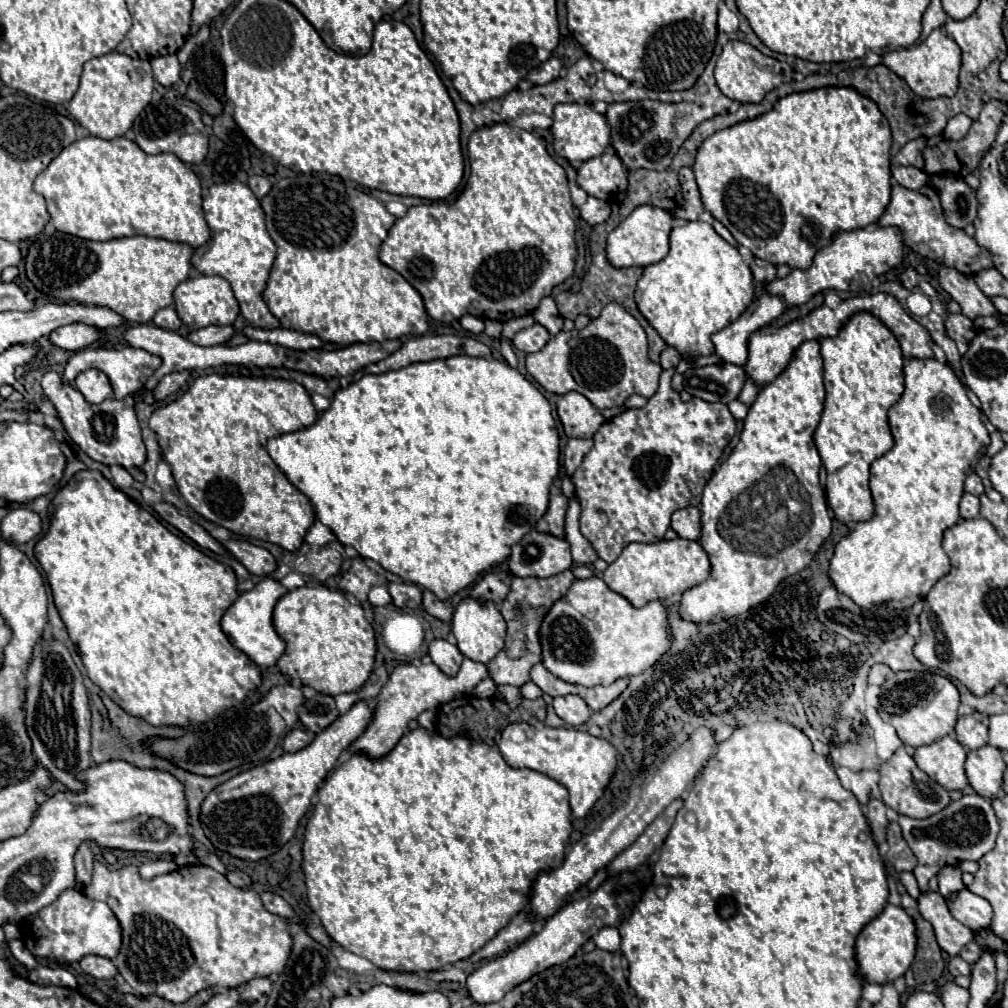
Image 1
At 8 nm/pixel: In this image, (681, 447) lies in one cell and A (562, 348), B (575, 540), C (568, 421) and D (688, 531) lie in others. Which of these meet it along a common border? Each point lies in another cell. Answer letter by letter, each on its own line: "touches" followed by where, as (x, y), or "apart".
A: touches (658, 385)
B: touches (581, 530)
C: touches (599, 428)
D: touches (680, 509)

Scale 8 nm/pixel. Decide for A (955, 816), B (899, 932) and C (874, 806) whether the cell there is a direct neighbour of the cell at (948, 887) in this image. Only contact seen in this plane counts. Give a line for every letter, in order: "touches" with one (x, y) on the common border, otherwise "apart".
A: touches (944, 865)
B: apart
C: apart

